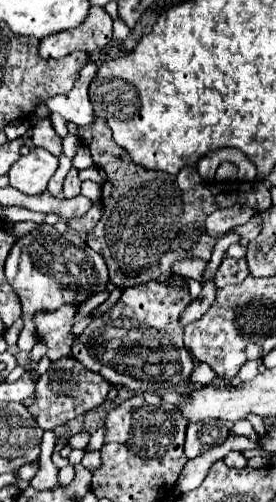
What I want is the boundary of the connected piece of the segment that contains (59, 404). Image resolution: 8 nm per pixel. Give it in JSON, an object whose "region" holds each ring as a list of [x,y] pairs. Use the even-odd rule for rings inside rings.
{"region":[[[63,357],[63,359],[55,361],[51,365],[51,369],[37,379],[35,395],[31,399],[23,401],[23,405],[33,415],[37,425],[47,431],[47,429],[65,425],[69,419],[75,419],[77,415],[83,415],[83,413],[91,411],[93,407],[99,407],[105,401],[109,389],[111,389],[111,383],[107,383],[99,373],[89,371],[73,357]]]}

